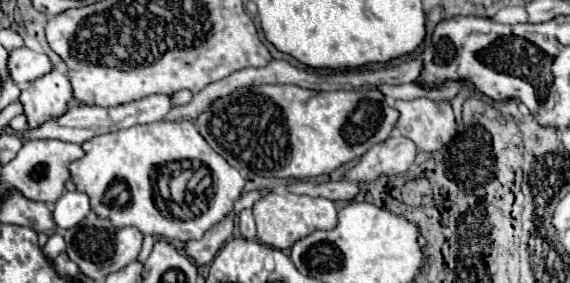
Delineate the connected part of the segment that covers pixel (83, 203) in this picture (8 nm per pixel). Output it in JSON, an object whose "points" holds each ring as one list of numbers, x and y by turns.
{"points":[[72,191,72,193,64,193,56,201,52,215,54,215,56,227,70,229,70,227,76,227,88,213,90,213,88,195,80,191]]}

